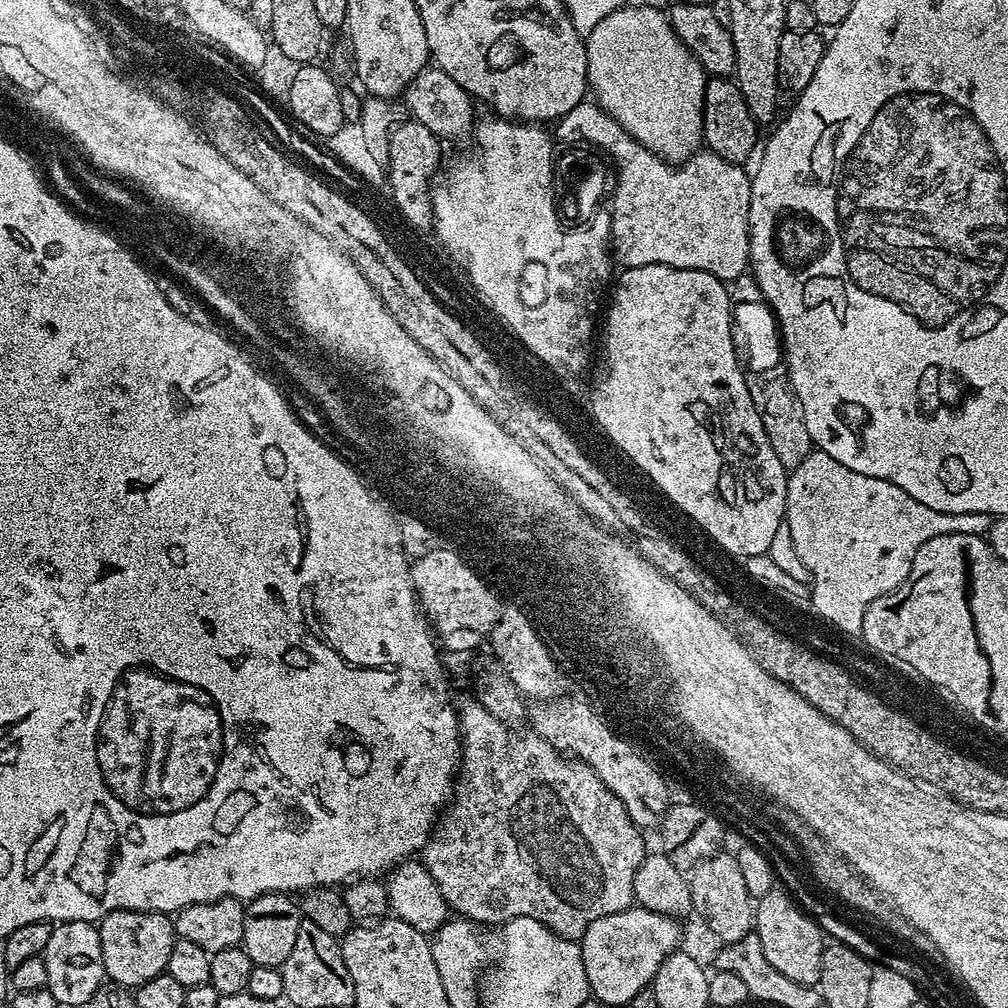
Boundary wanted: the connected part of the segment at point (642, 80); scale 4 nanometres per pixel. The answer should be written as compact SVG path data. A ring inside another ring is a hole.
M632 6L614 9L608 16L602 18L586 37L588 49L588 87L595 103L599 104L604 111L614 117L643 148L651 150L655 156L662 156L669 161L676 162L681 158L687 158L701 147L704 139L704 85L706 73L697 62L692 52L678 38L678 34L672 28L672 22L667 11L659 12L656 8L632 8Z

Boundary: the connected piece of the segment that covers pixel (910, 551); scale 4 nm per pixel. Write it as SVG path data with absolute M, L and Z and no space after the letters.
M813 450L800 465L791 469L786 522L790 526L790 538L794 538L794 550L798 550L798 558L806 562L812 575L810 589L817 608L841 627L856 629L866 614L866 606L870 606L874 598L894 591L908 579L914 554L918 554L922 542L930 542L930 538L951 532L984 536L993 517L986 512L930 510L930 506L922 506L922 502L910 498L906 490L894 486L889 480L846 470L846 466L834 462L830 454Z

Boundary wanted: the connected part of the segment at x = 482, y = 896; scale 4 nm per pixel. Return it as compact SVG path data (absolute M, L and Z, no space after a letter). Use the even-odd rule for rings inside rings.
M466 701L461 703L458 708L460 717L460 755L458 757L458 771L454 776L454 787L450 797L450 803L446 808L446 815L432 829L432 835L422 849L422 863L430 878L438 882L442 890L442 898L446 898L449 909L457 917L471 922L473 925L496 924L504 925L507 920L514 918L534 918L542 922L551 932L564 937L566 940L576 940L584 935L584 931L598 918L606 918L610 914L625 912L633 907L636 900L634 890L635 872L639 864L643 862L646 855L644 840L641 829L635 820L628 814L628 807L623 804L618 797L611 791L587 764L578 760L566 762L562 754L558 754L557 749L553 748L550 741L544 739L539 734L534 734L528 740L511 740L505 736L504 728L492 720L491 716L485 715L481 708Z

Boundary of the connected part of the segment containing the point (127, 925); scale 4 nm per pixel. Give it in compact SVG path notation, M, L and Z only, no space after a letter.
M119 908L107 912L98 921L98 927L102 938L104 974L113 985L135 990L140 985L150 982L150 978L165 975L170 950L178 939L171 915Z

